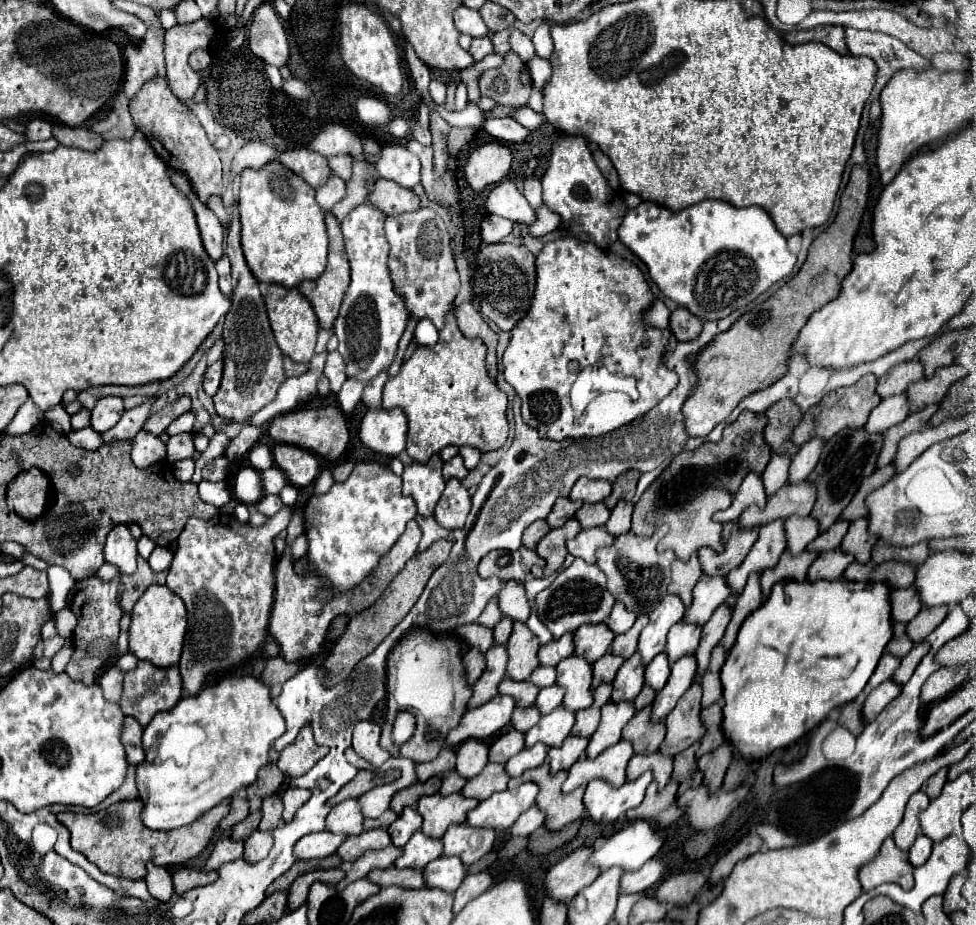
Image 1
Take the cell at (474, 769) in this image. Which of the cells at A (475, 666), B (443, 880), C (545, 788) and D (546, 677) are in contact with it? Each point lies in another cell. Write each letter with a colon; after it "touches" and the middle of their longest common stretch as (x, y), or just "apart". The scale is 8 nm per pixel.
A: apart
B: apart
C: apart
D: apart

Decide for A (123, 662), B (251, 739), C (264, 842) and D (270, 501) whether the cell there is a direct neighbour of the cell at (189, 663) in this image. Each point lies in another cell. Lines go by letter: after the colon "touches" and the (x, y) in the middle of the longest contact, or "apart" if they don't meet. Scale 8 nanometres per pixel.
A: apart
B: touches (195, 694)
C: apart
D: touches (278, 511)

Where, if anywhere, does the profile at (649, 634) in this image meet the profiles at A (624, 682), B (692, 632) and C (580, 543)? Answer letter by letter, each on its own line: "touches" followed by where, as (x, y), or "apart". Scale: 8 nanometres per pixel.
A: touches (640, 658)
B: touches (668, 633)
C: apart

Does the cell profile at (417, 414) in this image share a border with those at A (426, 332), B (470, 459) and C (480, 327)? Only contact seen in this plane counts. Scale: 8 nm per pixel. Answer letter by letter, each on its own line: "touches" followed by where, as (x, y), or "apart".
A: touches (430, 345)
B: touches (472, 446)
C: touches (471, 338)

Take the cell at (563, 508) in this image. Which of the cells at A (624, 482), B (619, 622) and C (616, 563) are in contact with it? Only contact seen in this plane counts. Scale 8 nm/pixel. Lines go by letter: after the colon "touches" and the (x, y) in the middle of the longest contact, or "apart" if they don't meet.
A: apart
B: apart
C: apart

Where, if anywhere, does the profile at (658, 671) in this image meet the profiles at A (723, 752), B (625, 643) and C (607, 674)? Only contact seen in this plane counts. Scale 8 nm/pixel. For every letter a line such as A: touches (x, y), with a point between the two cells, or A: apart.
A: apart
B: apart
C: apart

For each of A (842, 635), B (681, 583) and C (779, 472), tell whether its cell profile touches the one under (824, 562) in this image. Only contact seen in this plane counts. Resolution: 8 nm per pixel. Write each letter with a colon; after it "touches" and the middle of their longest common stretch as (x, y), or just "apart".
A: touches (822, 580)
B: apart
C: apart

